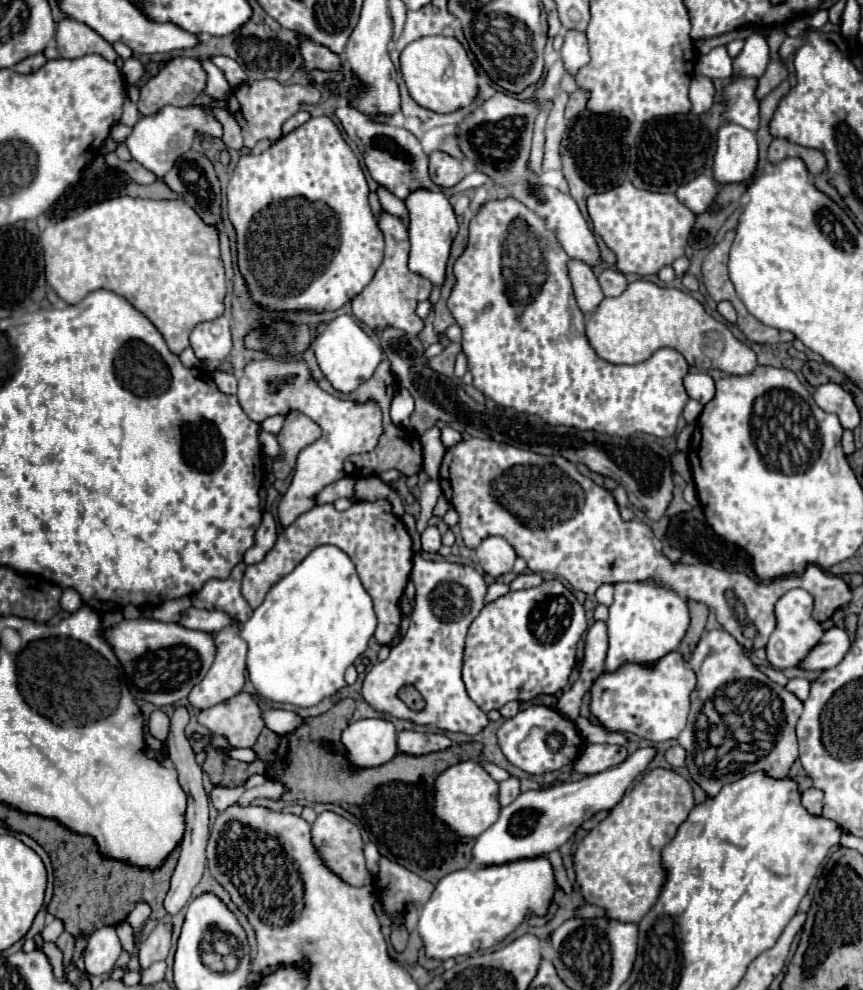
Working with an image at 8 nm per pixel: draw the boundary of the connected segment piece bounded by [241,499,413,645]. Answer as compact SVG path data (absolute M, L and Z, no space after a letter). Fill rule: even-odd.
M387 499L357 501L347 511L337 511L333 505L315 505L311 511L299 515L289 527L281 531L275 547L267 553L267 557L261 563L247 565L241 589L243 597L253 609L257 609L263 603L271 585L275 585L279 579L291 573L315 547L325 543L337 545L355 563L357 575L367 593L371 595L377 613L377 629L373 637L379 645L389 645L393 637L399 633L403 617L399 601L411 577L413 543L403 521L393 515L393 507Z

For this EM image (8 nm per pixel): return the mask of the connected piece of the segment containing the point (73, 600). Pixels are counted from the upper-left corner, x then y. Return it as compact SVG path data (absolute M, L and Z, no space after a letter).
M65 589L63 591L63 597L61 597L61 607L67 611L67 613L75 613L79 607L81 607L81 599L79 599L79 593L75 589Z

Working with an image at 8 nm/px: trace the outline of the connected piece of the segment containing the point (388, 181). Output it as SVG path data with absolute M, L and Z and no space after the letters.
M343 103L337 109L337 117L341 119L343 129L349 133L349 137L357 143L359 151L365 155L365 165L367 165L371 177L377 181L377 185L385 187L387 191L391 191L399 199L407 199L407 195L411 191L417 191L417 189L429 189L429 191L441 191L445 195L453 195L453 193L459 193L459 191L465 191L465 189L479 187L479 185L487 183L487 177L483 173L475 171L475 173L469 173L455 187L451 187L451 189L443 187L441 189L439 185L435 185L429 179L429 173L427 173L427 155L423 153L419 139L415 139L415 135L411 135L407 129L395 127L391 123L371 121L369 117L361 115L355 107L351 107L347 103Z

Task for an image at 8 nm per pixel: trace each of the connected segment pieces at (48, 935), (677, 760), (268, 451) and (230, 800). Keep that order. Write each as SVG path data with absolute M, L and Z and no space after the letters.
M55 919L53 923L49 923L49 925L43 929L43 939L45 939L45 941L55 941L61 933L63 933L63 921L61 921L61 919Z
M675 745L675 747L669 747L665 751L665 761L671 765L671 767L683 767L685 765L685 749L681 745Z
M259 429L259 443L261 443L263 453L265 453L265 455L269 455L271 459L275 459L277 455L281 455L281 447L279 447L279 443L277 443L275 435L271 435L271 433L267 433L267 431Z
M213 787L211 791L211 799L213 799L213 805L217 811L225 811L227 807L235 805L237 799L243 795L243 787Z

